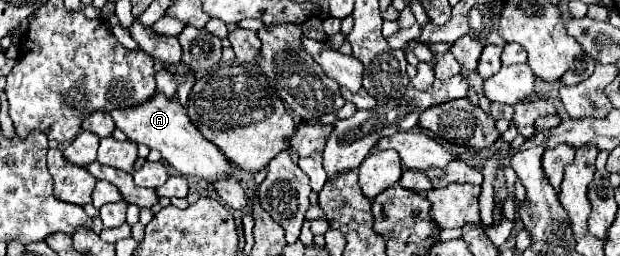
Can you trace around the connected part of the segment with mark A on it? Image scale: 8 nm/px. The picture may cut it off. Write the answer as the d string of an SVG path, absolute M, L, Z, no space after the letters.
M161 92L153 94L147 102L139 106L125 108L125 110L113 110L111 116L115 120L115 126L123 130L131 142L145 144L151 150L159 150L163 154L163 160L167 160L181 174L195 174L195 176L205 178L207 182L213 182L219 176L235 170L231 162L223 158L223 152L219 152L215 144L207 142L203 134L199 134L199 130L191 124L187 116L187 108L181 106L177 100L167 98Z

